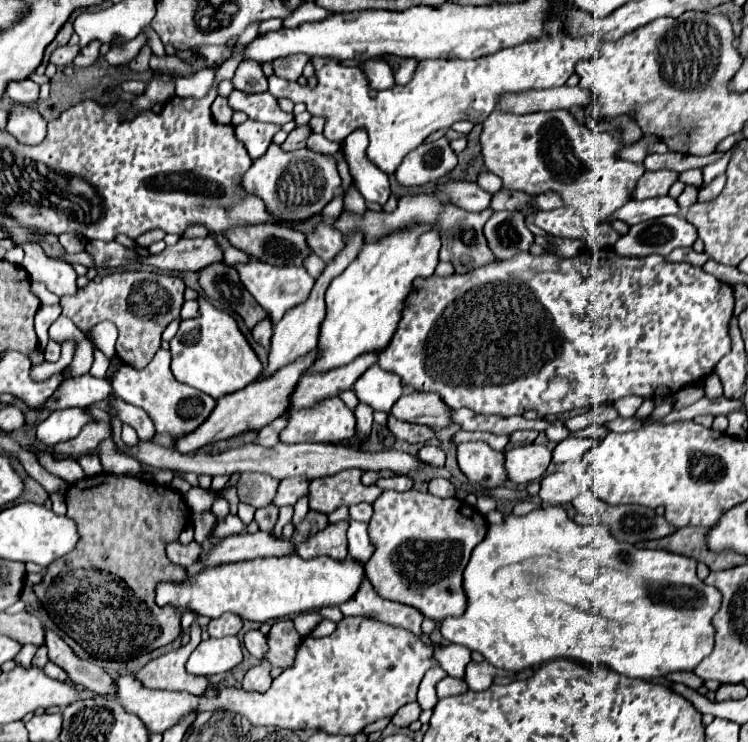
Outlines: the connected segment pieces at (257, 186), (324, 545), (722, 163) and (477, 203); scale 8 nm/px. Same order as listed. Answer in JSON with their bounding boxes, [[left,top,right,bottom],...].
[[244,143,342,221],[298,521,348,559],[702,149,732,187],[436,179,492,211]]

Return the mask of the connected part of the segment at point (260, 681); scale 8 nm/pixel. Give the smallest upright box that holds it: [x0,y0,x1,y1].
[242,663,272,691]

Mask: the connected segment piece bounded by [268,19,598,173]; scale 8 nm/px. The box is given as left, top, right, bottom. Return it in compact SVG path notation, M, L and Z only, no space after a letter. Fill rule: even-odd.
M552 19L548 23L548 33L544 35L544 39L536 39L524 45L516 45L516 47L508 47L502 49L494 55L486 55L474 61L460 61L460 59L428 59L428 61L420 61L414 79L408 85L396 85L392 89L386 91L376 91L370 87L368 77L358 66L340 65L334 59L318 59L318 63L314 63L316 67L316 77L318 77L318 87L310 89L310 87L300 87L298 83L290 83L286 79L280 79L276 75L270 75L270 93L274 97L288 97L294 103L306 103L308 111L312 115L324 115L326 127L324 127L324 135L336 143L342 143L342 139L352 133L358 127L366 127L368 137L370 137L370 145L368 145L368 159L374 161L384 173L392 173L400 161L404 159L404 155L412 149L416 149L430 133L438 131L438 129L448 129L452 127L452 123L456 121L472 121L472 123L482 123L498 105L498 99L506 93L522 93L522 91L530 91L530 89L550 89L550 87L560 87L564 85L570 75L574 73L574 67L580 59L590 59L596 53L598 45L594 45L592 37L570 37L564 33L560 19Z

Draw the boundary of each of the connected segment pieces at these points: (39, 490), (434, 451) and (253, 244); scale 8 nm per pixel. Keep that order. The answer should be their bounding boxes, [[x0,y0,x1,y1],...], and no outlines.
[[20,481,46,503],[418,445,444,467],[228,225,312,267]]

